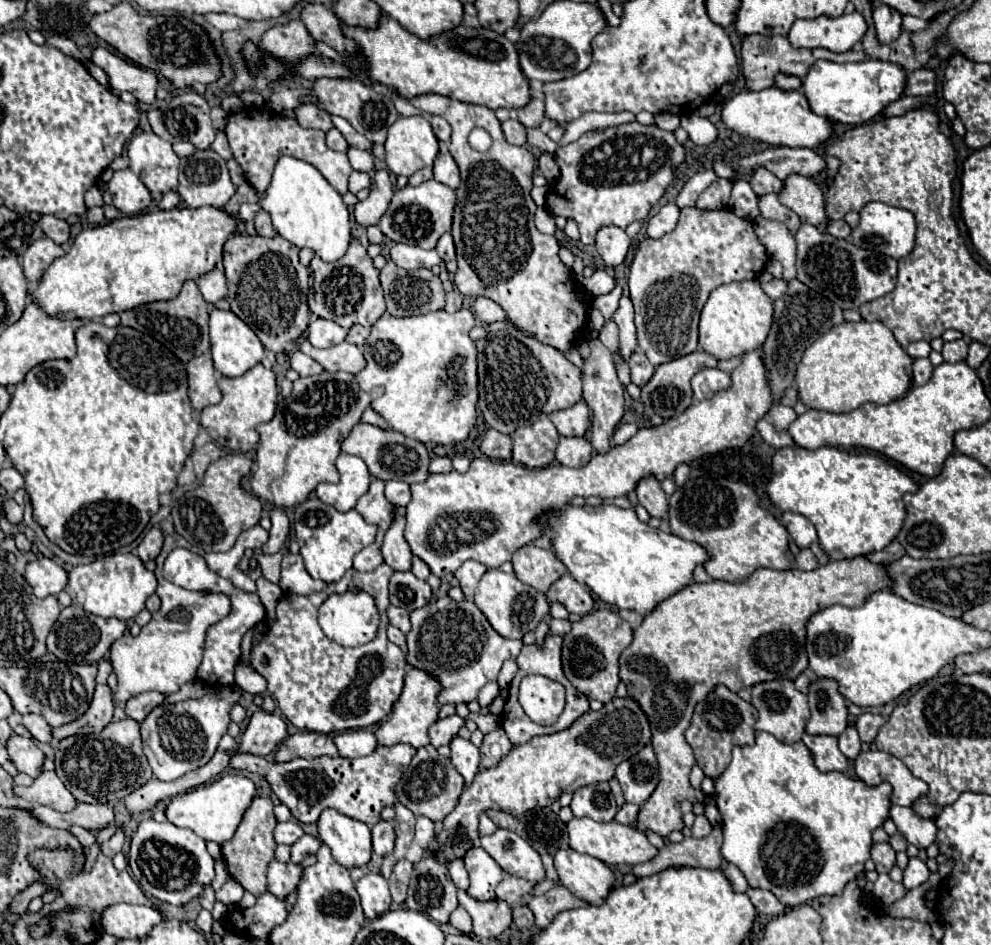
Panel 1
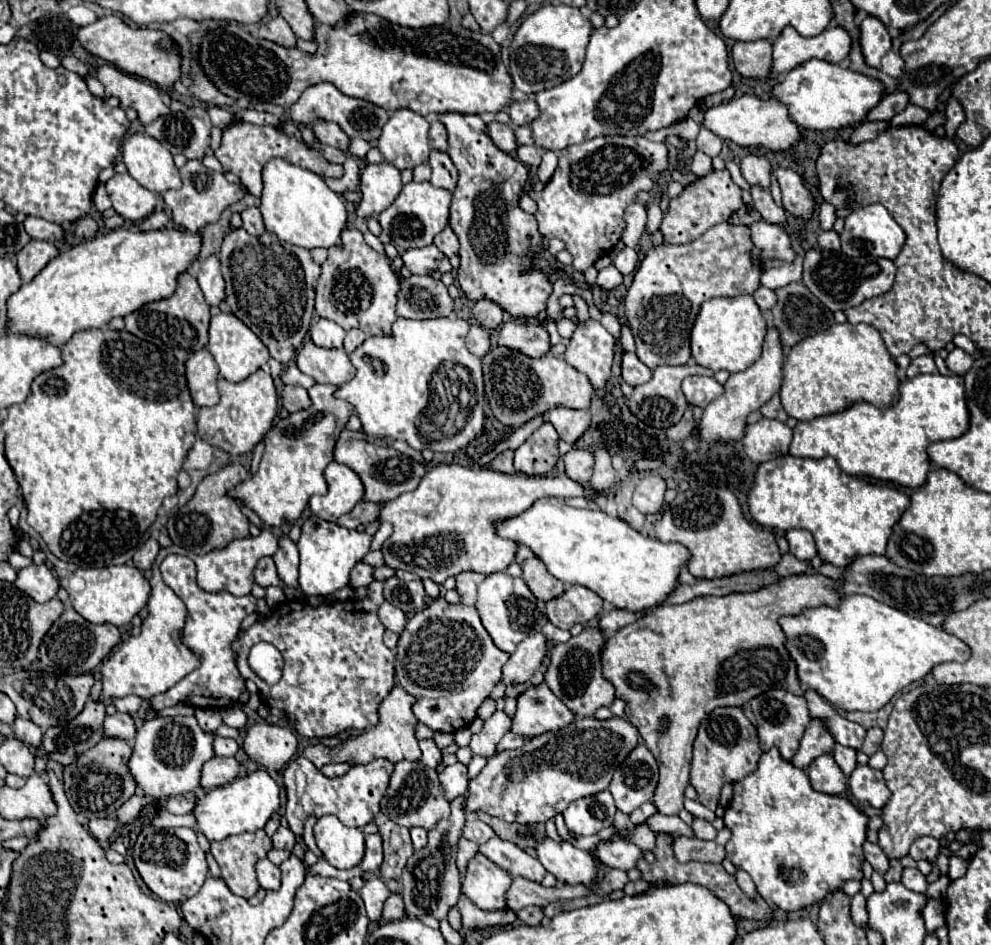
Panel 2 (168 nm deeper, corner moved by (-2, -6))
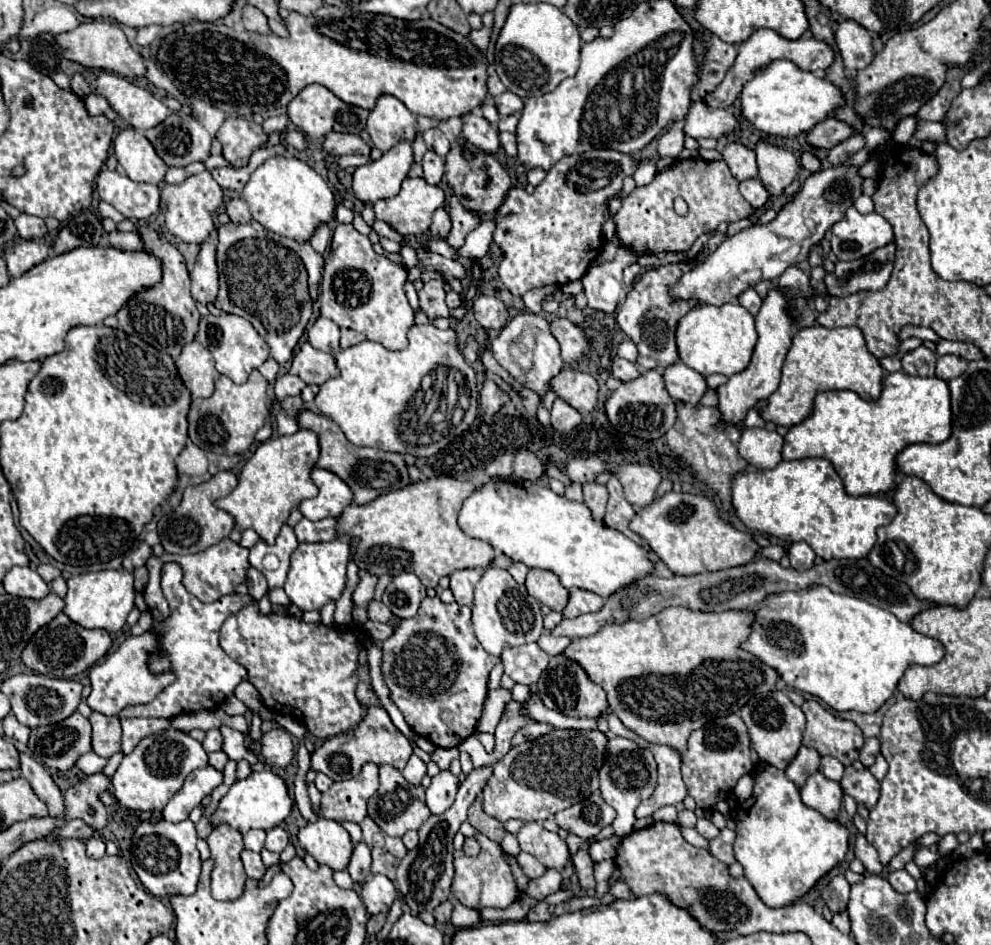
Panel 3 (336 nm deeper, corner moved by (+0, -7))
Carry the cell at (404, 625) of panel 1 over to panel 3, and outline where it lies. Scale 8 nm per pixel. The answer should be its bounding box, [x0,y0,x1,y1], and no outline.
[367,601,393,623]

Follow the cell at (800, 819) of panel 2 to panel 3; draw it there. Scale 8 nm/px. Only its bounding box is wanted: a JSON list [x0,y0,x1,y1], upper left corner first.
[735,765,849,907]

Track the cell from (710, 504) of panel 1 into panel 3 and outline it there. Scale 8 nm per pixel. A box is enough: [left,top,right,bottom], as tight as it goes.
[629,491,761,575]

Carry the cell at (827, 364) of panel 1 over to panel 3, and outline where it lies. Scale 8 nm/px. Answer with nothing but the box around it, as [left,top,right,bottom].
[761,325,885,427]

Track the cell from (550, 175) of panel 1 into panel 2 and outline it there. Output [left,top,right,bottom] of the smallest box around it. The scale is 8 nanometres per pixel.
[517,146,541,166]

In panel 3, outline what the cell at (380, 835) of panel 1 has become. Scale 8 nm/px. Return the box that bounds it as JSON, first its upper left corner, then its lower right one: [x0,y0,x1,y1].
[347,841,371,883]

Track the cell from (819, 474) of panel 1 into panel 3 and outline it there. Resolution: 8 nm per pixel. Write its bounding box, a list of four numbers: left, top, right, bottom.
[731,459,897,559]

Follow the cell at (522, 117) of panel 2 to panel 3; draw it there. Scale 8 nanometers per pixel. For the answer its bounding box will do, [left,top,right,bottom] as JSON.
[495,91,523,117]

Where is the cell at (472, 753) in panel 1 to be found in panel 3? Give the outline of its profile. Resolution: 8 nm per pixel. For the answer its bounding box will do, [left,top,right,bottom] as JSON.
[427,769,459,815]

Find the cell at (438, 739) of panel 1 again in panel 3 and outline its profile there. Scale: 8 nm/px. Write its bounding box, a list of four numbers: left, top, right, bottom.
[403,755,427,785]

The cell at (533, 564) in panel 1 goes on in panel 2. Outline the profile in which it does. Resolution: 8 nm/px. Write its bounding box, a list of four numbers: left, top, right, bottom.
[523,558,565,600]

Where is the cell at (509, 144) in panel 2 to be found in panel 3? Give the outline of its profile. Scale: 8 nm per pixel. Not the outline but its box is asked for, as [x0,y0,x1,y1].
[463,111,501,155]

